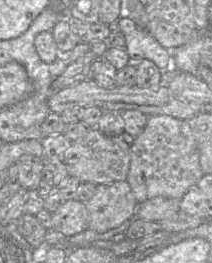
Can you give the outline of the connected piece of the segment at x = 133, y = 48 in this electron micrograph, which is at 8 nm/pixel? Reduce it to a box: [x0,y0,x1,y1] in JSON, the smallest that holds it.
[118,17,177,72]

